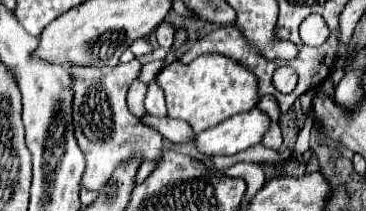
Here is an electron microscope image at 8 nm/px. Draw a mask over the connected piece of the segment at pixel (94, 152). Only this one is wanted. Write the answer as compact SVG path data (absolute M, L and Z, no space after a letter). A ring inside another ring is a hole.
M132 59L130 63L118 63L116 67L70 67L76 77L74 85L74 131L76 141L86 157L86 171L82 175L82 187L88 191L100 191L110 183L114 167L130 155L142 155L144 161L152 161L162 151L162 135L150 127L144 127L130 115L126 105L126 91L132 81L138 79L142 63Z

